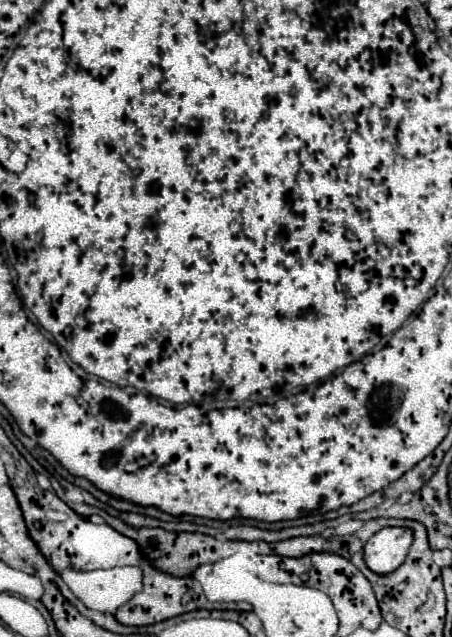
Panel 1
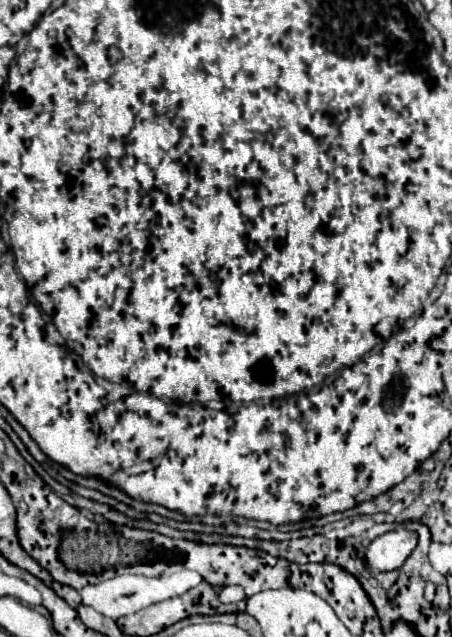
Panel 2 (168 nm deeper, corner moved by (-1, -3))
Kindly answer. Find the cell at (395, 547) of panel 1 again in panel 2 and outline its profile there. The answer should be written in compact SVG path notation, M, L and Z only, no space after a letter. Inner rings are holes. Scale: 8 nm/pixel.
M397 528L377 536L367 546L367 562L377 570L397 570L403 566L407 556L417 548L417 532Z

